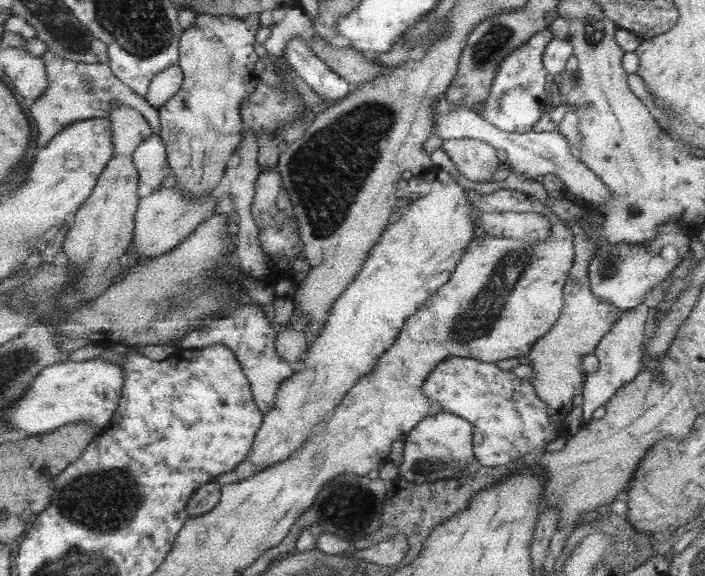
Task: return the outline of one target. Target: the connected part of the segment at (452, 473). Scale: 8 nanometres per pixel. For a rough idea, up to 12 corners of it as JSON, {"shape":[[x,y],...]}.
{"shape":[[442,411],[404,441],[398,476],[468,475],[475,425]]}

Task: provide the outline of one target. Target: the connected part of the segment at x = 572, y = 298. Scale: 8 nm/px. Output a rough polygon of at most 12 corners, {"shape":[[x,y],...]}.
{"shape":[[573,232],[574,262],[558,320],[521,365],[535,394],[561,422],[582,396],[582,358],[620,309],[595,298],[596,247]]}

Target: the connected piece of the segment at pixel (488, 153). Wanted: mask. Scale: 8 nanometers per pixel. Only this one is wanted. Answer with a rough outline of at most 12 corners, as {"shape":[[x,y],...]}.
{"shape":[[475,138],[444,140],[457,170],[475,182],[493,181],[498,148]]}

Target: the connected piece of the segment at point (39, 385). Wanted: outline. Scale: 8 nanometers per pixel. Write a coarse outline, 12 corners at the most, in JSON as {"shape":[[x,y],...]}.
{"shape":[[66,360],[43,370],[5,420],[38,435],[103,429],[118,411],[123,366]]}

